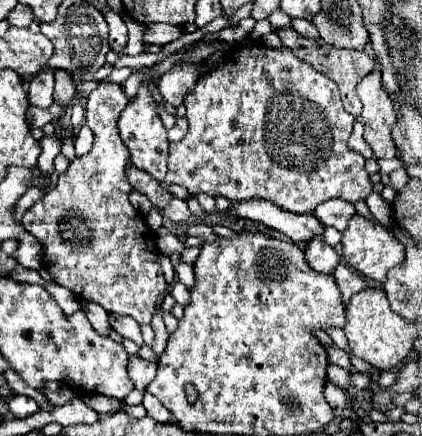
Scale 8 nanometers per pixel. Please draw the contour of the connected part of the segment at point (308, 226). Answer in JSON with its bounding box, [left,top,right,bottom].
[231,200,325,242]

